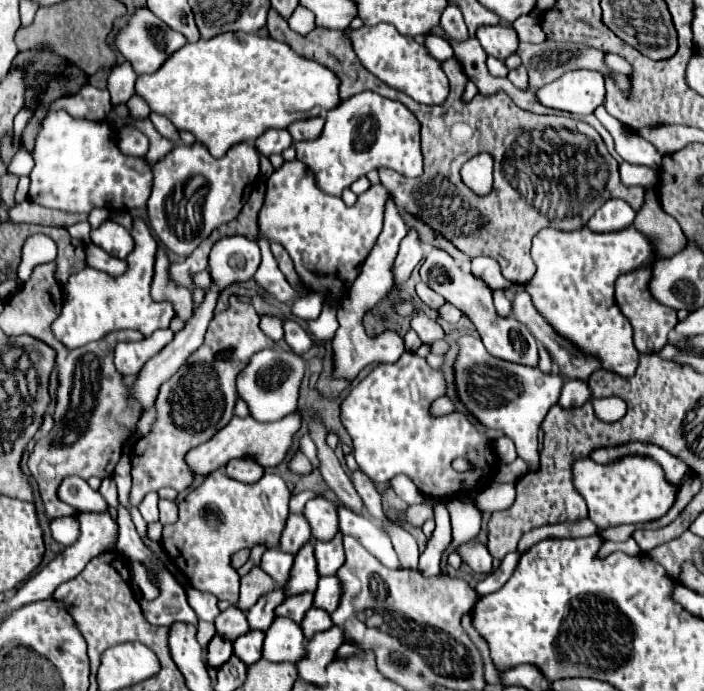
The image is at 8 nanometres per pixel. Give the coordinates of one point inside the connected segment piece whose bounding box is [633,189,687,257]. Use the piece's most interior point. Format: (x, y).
(651, 219)

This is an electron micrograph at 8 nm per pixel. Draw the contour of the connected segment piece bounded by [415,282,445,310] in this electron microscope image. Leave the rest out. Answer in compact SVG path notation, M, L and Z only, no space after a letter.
M420 282L415 287L418 297L427 306L432 309L438 310L445 303L445 299L435 293L426 283Z

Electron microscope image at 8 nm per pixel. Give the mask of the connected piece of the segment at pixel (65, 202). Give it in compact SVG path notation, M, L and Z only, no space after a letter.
M65 109L47 113L47 117L43 119L43 127L35 141L33 159L35 159L35 167L29 175L31 177L29 197L33 203L51 209L89 213L93 207L109 207L115 211L117 209L131 211L133 207L145 207L149 199L149 191L153 187L153 173L151 173L153 165L145 157L131 157L121 153L117 145L117 133L109 125L109 121L77 119L69 115Z

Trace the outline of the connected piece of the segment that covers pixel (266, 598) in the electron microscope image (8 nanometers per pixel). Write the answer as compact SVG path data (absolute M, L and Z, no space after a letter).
M277 587L269 593L265 593L247 613L247 619L249 619L249 625L251 629L261 629L261 631L267 631L275 619L275 609L277 605L281 605L283 601L287 599L285 595L285 589L283 587Z

